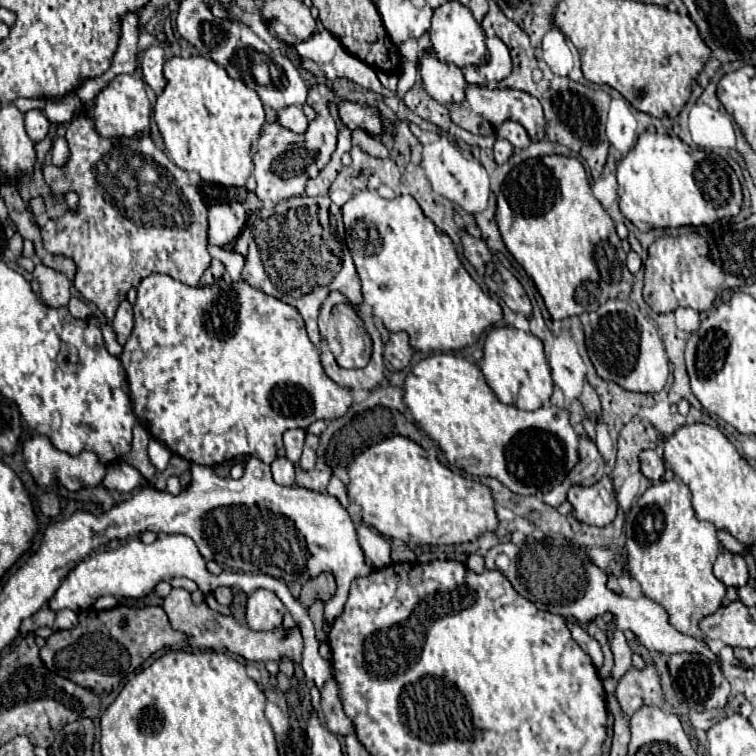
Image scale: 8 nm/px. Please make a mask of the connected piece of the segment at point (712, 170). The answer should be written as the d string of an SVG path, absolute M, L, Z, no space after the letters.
M642 132L634 148L618 162L616 168L618 178L618 196L620 196L620 210L622 214L640 230L655 228L680 228L680 226L702 226L712 224L724 216L734 216L742 204L742 190L734 170L728 162L718 156L700 148L690 148L678 136L656 134L656 132Z

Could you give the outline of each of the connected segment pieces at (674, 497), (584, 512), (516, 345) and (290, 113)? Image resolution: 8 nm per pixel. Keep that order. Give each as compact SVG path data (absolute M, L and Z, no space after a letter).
M668 480L652 484L636 502L634 512L630 516L632 526L626 526L626 568L632 578L638 580L646 598L658 602L670 616L670 622L682 634L694 636L702 640L702 632L698 628L700 618L716 612L726 594L726 586L712 574L712 564L720 554L721 545L716 536L716 528L712 522L702 522L694 516L692 494L690 488L682 480Z
M608 476L588 488L572 486L568 492L568 502L572 504L572 516L590 526L612 524L618 508L614 486Z
M510 326L492 328L484 342L482 372L500 402L514 404L522 410L538 410L550 402L554 390L552 374L544 354L544 344L534 334L520 332Z
M288 106L282 110L282 114L276 118L276 122L280 122L282 126L286 126L288 130L302 134L308 128L308 118L304 114L304 110L300 106Z

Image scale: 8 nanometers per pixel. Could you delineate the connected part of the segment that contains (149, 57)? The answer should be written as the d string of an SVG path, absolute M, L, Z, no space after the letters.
M152 44L148 50L144 50L140 58L140 68L144 82L158 94L162 92L166 80L162 76L162 64L164 64L164 48L158 44Z

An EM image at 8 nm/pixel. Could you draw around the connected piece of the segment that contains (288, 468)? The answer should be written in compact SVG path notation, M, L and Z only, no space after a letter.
M276 458L272 462L272 474L274 474L274 480L282 486L294 484L294 464L288 458Z

